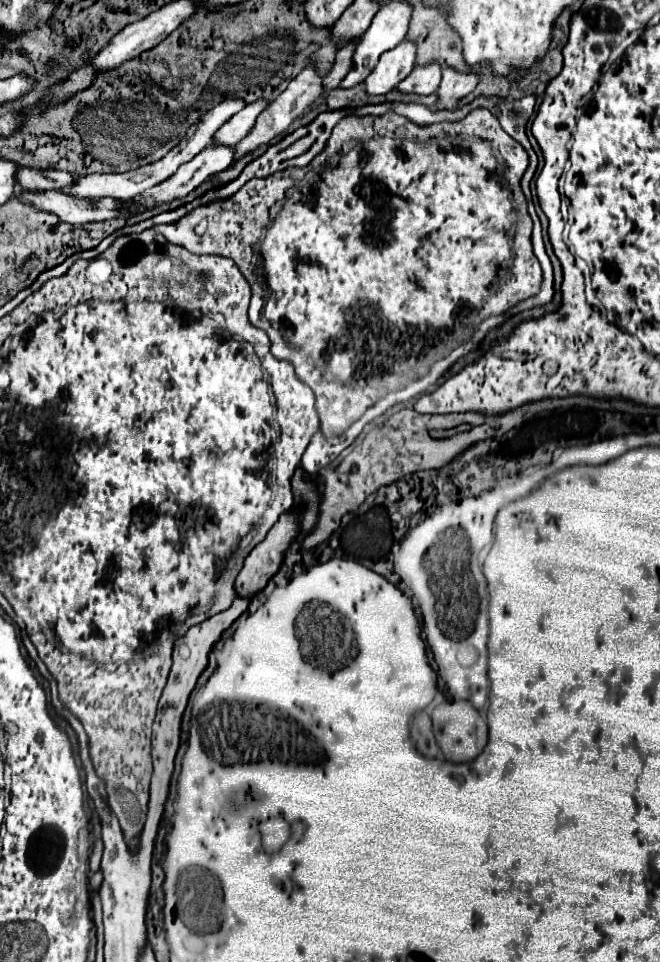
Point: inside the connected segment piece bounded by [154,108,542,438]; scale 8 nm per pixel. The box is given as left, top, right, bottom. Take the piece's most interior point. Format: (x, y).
(392, 268)

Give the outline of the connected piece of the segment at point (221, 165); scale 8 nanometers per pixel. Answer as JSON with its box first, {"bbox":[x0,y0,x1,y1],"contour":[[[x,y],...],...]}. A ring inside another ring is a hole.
{"bbox":[126,144,234,210],"contour":[[[210,144],[200,154],[196,154],[196,158],[192,158],[192,162],[180,166],[180,170],[172,178],[148,188],[146,192],[142,192],[126,202],[128,204],[138,202],[138,204],[142,204],[142,210],[150,210],[156,204],[170,202],[174,198],[184,198],[188,192],[192,192],[196,186],[200,186],[206,178],[228,168],[232,164],[232,150],[234,150],[234,146],[228,148],[228,146]]]}

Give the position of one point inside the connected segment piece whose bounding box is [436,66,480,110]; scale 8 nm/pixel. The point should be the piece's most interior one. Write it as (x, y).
(454, 85)

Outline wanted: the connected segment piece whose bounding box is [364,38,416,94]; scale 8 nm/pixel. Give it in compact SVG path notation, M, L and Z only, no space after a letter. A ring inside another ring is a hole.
M404 38L400 46L382 54L372 74L364 80L368 94L386 94L398 86L416 64L416 42Z

